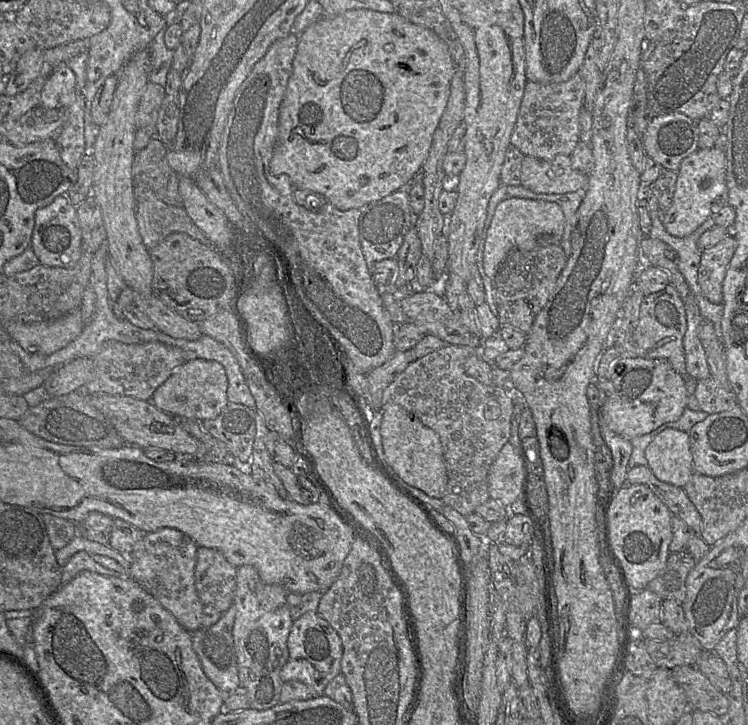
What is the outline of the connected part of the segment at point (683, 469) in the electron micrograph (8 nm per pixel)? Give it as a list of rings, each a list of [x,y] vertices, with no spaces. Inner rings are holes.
[[[666,429],[647,446],[645,458],[655,477],[683,488],[693,471],[689,435],[677,429]]]

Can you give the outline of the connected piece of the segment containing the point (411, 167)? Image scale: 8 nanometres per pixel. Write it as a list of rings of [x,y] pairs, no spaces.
[[[358,8],[336,16],[324,15],[310,24],[299,36],[292,74],[280,105],[278,136],[269,163],[270,173],[274,176],[288,175],[295,189],[319,193],[341,211],[361,208],[404,189],[412,183],[427,160],[433,135],[448,104],[454,74],[455,65],[447,45],[431,30],[408,21],[397,12],[384,13]]]

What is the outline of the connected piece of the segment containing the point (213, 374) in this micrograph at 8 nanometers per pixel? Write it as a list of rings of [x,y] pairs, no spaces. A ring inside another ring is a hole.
[[[193,359],[174,370],[153,393],[151,401],[158,409],[179,419],[202,421],[217,416],[229,403],[224,367],[213,360]]]

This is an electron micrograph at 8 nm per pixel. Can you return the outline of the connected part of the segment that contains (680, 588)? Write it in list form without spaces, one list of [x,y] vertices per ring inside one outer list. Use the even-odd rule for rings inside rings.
[[[688,552],[670,553],[664,569],[647,584],[646,589],[654,592],[662,601],[674,600],[682,605],[686,595],[686,578],[696,563],[697,562]]]

